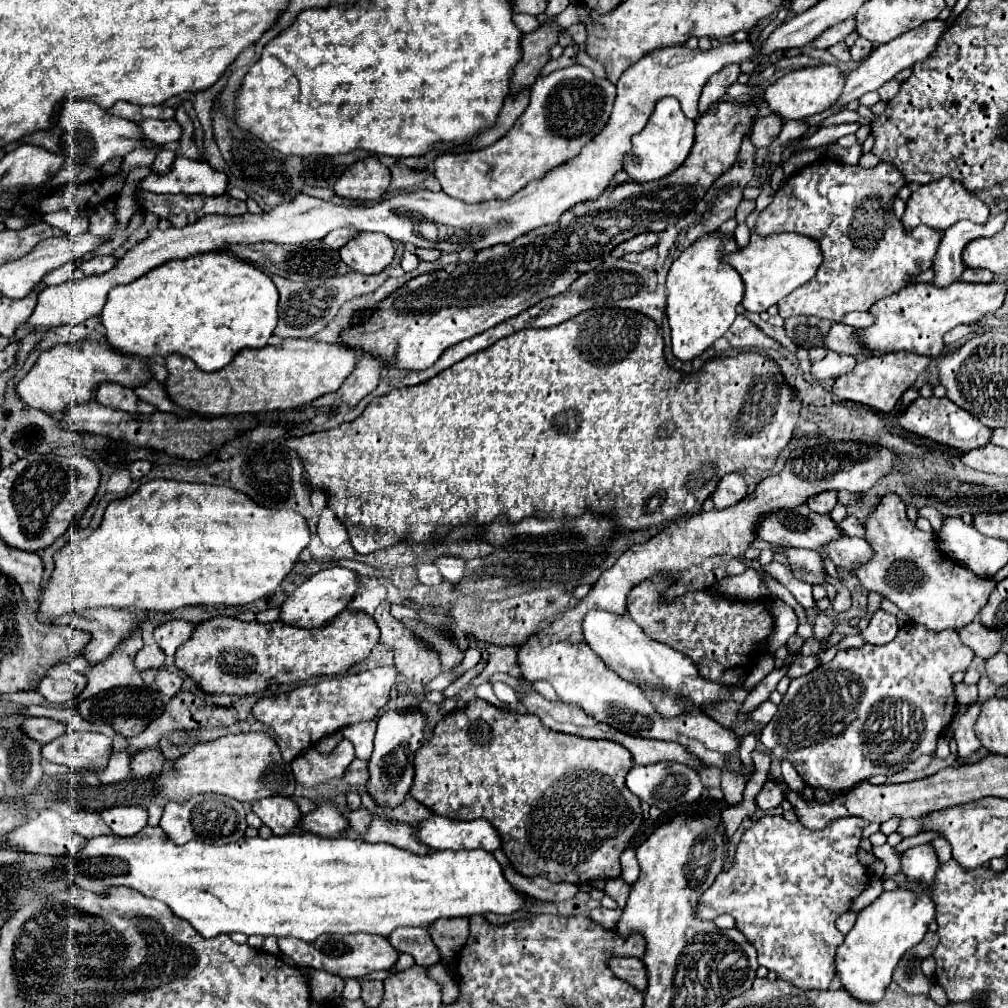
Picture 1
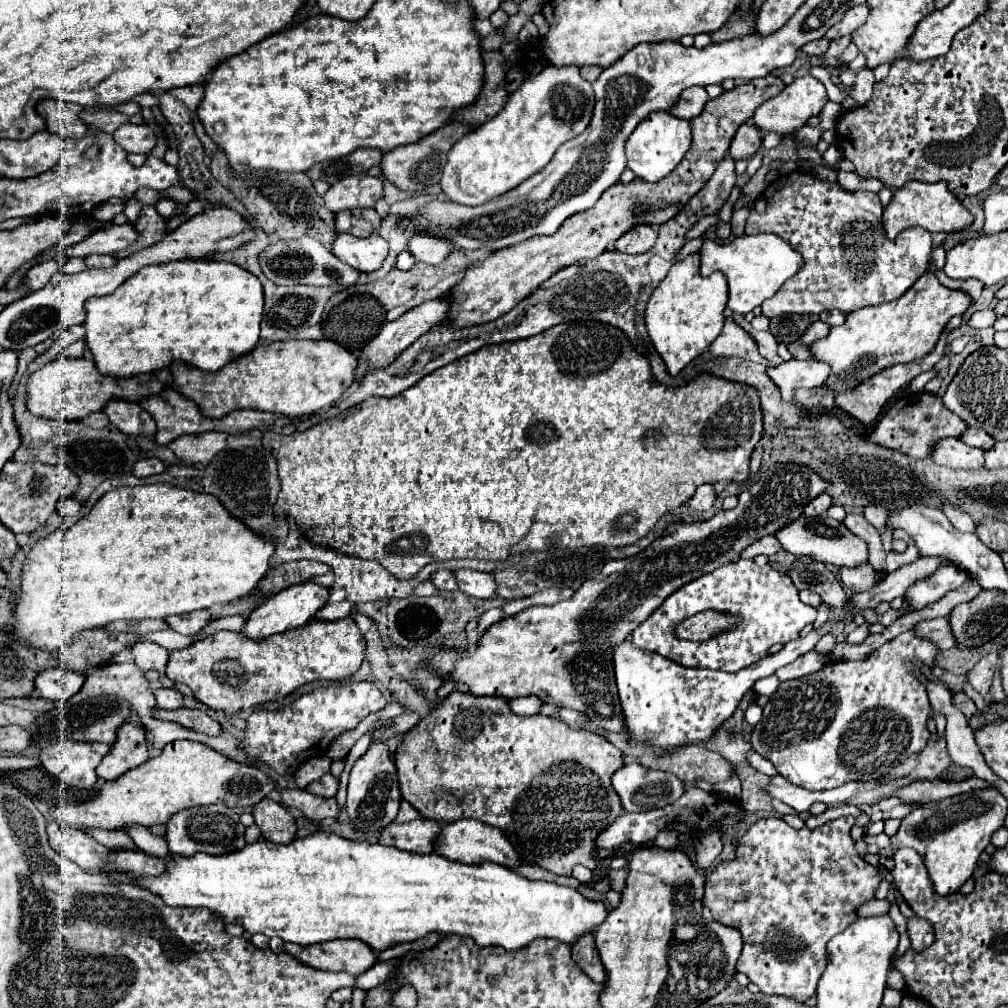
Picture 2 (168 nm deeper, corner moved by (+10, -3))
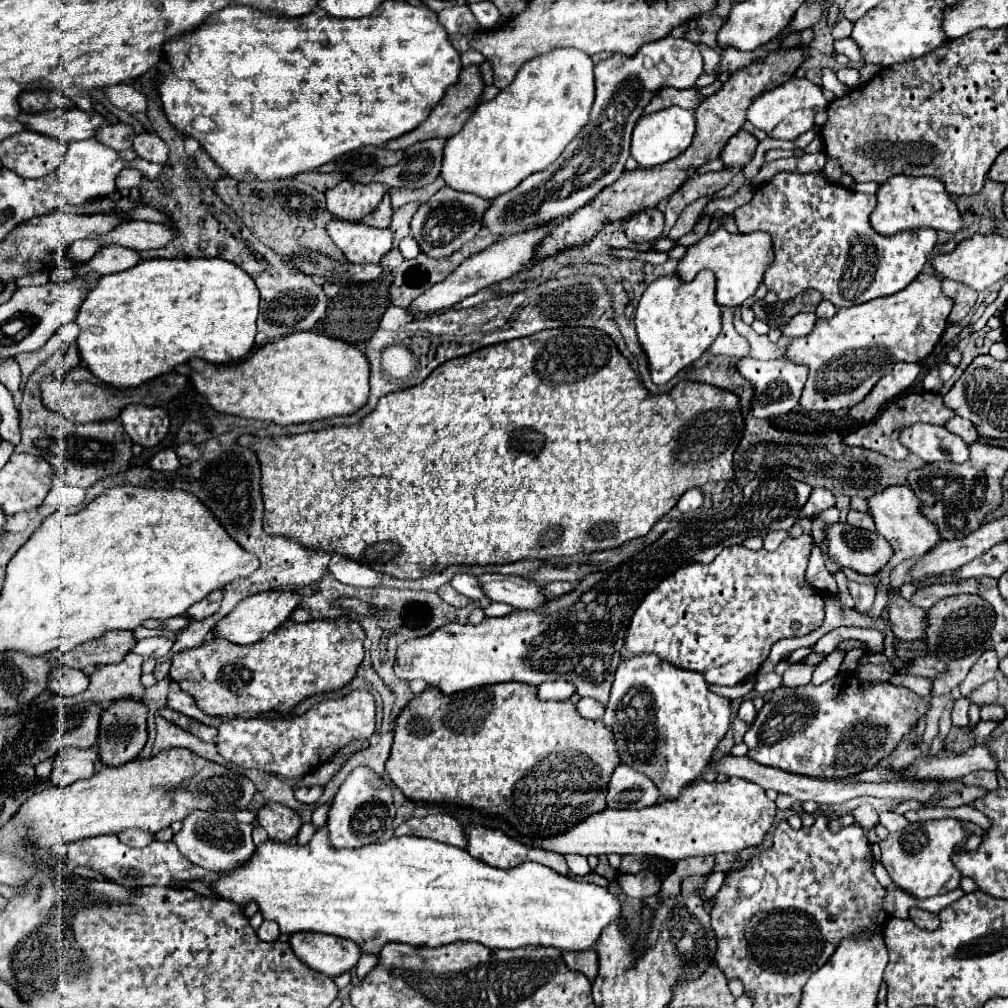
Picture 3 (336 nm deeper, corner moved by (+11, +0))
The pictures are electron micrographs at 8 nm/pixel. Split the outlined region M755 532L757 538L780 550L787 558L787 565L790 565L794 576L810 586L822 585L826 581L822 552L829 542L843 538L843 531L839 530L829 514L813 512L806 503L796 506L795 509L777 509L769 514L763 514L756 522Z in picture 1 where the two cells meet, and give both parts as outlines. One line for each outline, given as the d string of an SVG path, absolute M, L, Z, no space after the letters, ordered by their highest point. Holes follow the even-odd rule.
M804 505L795 509L777 509L756 522L755 532L757 538L775 546L776 549L808 549L824 552L829 542L843 538L843 531L839 530L829 514L818 514Z
M781 549L780 552L787 558L787 565L796 578L810 586L826 581L822 552L808 549Z

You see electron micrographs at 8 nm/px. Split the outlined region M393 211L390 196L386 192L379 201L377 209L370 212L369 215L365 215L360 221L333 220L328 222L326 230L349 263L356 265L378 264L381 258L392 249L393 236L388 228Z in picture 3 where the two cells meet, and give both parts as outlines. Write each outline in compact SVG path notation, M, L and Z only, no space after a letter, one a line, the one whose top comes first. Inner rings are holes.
M386 192L381 201L379 201L377 209L375 209L373 212L370 212L369 215L365 215L360 222L363 222L363 224L371 226L372 228L388 229L392 219L393 211L394 208L392 208L390 196Z
M343 219L328 222L327 232L337 248L345 255L351 264L378 264L381 258L392 249L392 232L388 229L372 228L363 222L346 221Z

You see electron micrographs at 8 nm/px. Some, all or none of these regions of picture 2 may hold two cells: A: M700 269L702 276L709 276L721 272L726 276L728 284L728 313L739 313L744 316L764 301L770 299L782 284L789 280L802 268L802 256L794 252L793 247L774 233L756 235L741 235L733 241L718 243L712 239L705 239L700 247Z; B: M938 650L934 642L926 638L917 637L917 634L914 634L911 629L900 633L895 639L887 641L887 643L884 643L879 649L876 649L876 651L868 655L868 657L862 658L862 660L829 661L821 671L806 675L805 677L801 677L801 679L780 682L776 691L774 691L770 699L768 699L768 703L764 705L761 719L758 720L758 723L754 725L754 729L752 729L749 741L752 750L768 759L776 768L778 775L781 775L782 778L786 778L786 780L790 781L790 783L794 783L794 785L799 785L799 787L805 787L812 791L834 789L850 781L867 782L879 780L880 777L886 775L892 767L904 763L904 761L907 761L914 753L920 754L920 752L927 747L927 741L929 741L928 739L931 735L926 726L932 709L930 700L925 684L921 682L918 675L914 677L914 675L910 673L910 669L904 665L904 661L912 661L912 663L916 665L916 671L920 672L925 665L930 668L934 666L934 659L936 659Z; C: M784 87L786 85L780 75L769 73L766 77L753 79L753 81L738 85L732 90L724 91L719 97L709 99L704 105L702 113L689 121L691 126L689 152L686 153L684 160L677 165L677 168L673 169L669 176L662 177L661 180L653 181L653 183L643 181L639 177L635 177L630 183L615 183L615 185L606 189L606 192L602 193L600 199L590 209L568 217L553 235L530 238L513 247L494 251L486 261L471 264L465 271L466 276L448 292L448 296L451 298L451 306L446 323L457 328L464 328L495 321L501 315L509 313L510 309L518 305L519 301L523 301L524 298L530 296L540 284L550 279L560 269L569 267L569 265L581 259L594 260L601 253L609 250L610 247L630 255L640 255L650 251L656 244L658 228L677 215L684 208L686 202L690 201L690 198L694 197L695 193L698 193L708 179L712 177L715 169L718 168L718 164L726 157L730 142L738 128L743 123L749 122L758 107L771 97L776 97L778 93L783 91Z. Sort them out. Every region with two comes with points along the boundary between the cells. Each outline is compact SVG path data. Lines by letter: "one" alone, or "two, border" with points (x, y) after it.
A: one
B: one
C: two, border (657, 229), (646, 223), (636, 224), (609, 246)

